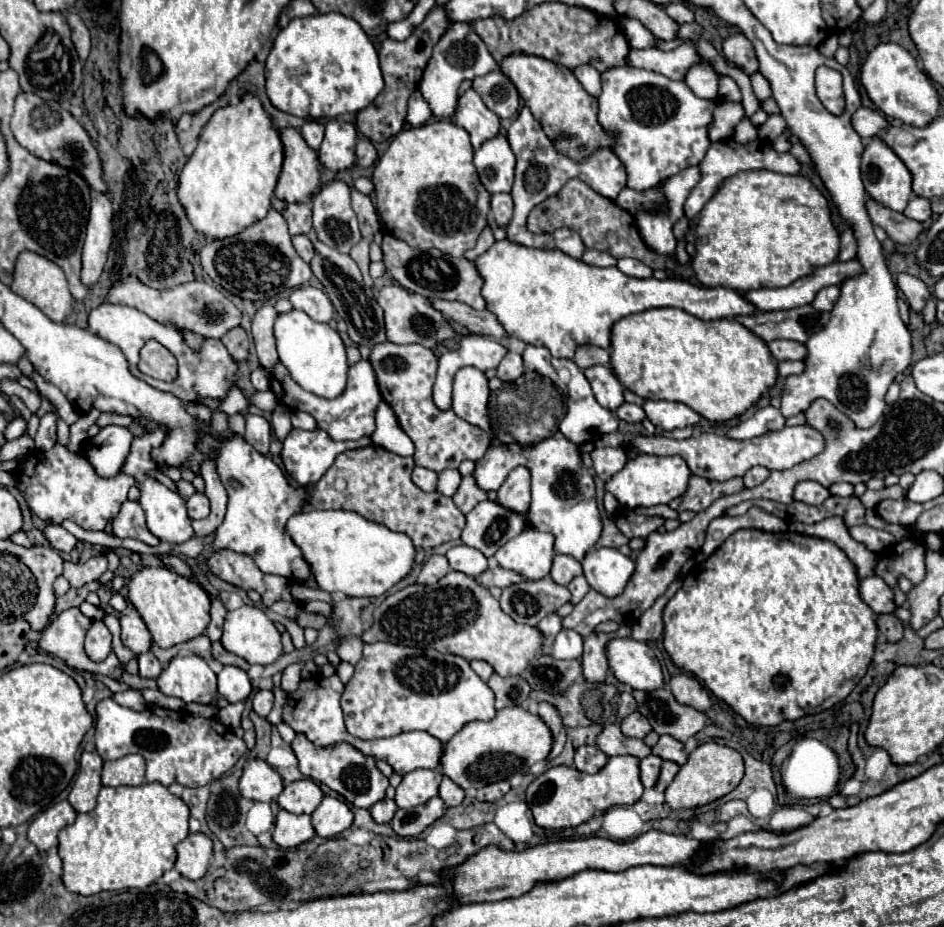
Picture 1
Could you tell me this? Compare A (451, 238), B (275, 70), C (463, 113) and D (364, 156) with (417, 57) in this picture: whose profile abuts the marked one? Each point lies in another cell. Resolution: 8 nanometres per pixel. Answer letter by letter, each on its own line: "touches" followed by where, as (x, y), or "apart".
A: touches (398, 132)
B: touches (381, 89)
C: apart
D: touches (367, 138)

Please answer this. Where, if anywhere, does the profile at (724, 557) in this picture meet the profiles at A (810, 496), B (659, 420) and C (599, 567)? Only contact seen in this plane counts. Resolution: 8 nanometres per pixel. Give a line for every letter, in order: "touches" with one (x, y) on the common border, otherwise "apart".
A: apart
B: apart
C: apart

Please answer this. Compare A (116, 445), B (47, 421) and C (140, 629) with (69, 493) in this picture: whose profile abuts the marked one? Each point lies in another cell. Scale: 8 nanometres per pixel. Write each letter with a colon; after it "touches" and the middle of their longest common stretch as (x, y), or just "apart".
A: touches (97, 471)
B: touches (48, 450)
C: apart

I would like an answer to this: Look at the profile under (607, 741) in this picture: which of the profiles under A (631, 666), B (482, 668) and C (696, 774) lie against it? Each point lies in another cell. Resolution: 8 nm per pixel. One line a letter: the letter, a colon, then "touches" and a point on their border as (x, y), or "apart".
A: apart
B: apart
C: apart

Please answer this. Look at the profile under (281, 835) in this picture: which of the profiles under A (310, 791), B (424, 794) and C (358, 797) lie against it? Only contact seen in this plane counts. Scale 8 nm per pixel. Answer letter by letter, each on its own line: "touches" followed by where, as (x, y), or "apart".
A: touches (294, 812)
B: apart
C: apart

